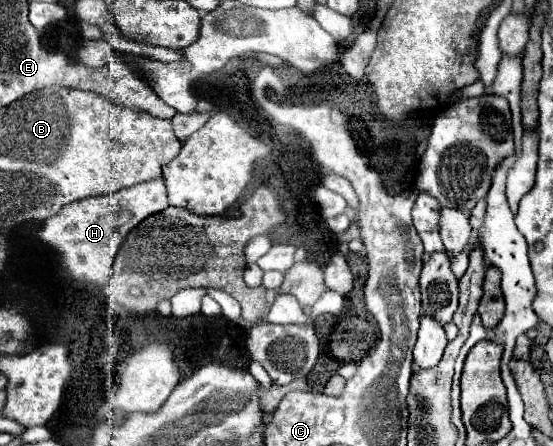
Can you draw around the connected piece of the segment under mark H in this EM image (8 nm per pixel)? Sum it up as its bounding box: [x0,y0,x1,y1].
[37,176,169,286]

